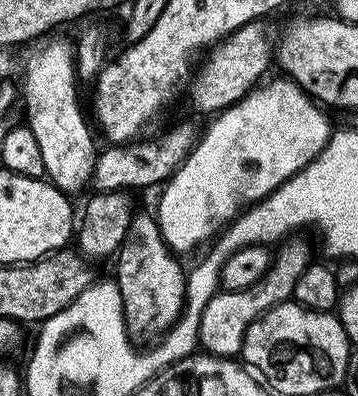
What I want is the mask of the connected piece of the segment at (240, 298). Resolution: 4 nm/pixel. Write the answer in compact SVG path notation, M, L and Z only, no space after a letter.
M305 242L284 243L279 254L274 255L268 271L259 283L245 292L218 291L208 302L203 318L200 319L200 347L208 354L234 357L241 351L242 342L245 340L246 330L251 322L255 321L264 312L269 312L275 305L286 303L293 295L295 283L303 270L311 263L311 250Z

